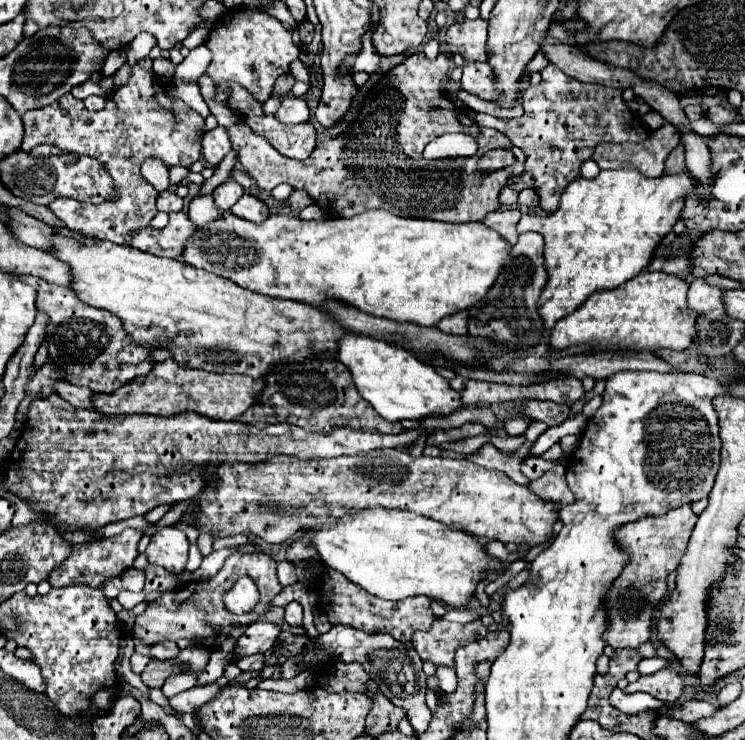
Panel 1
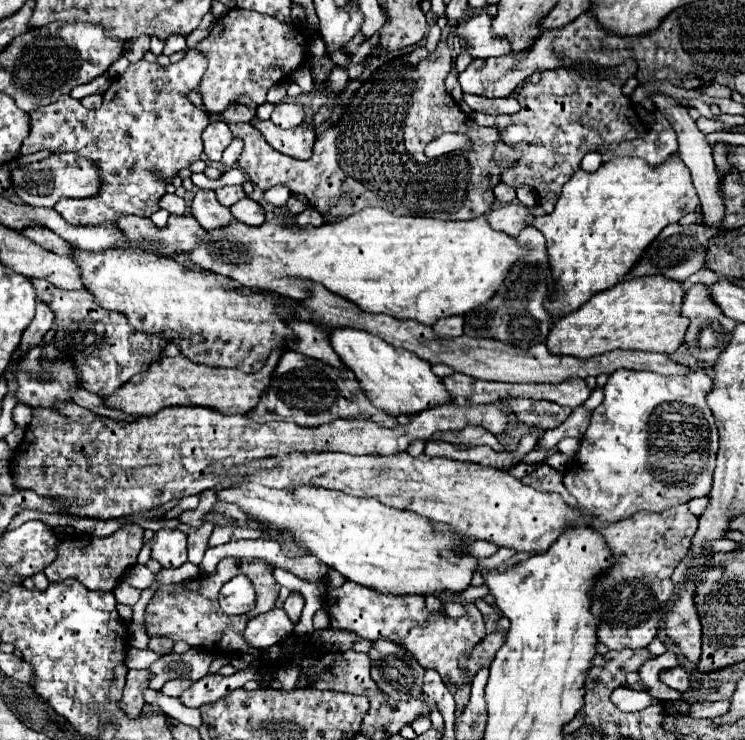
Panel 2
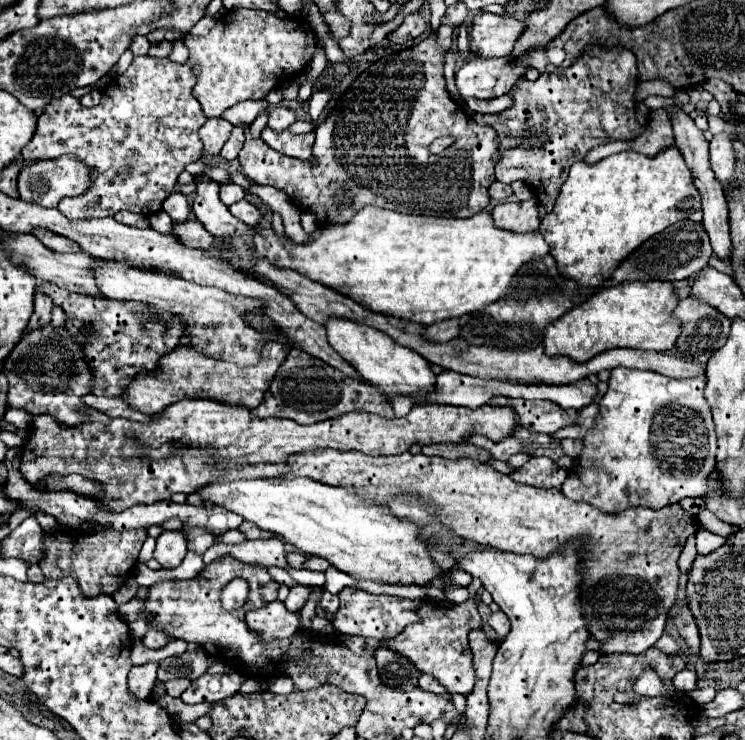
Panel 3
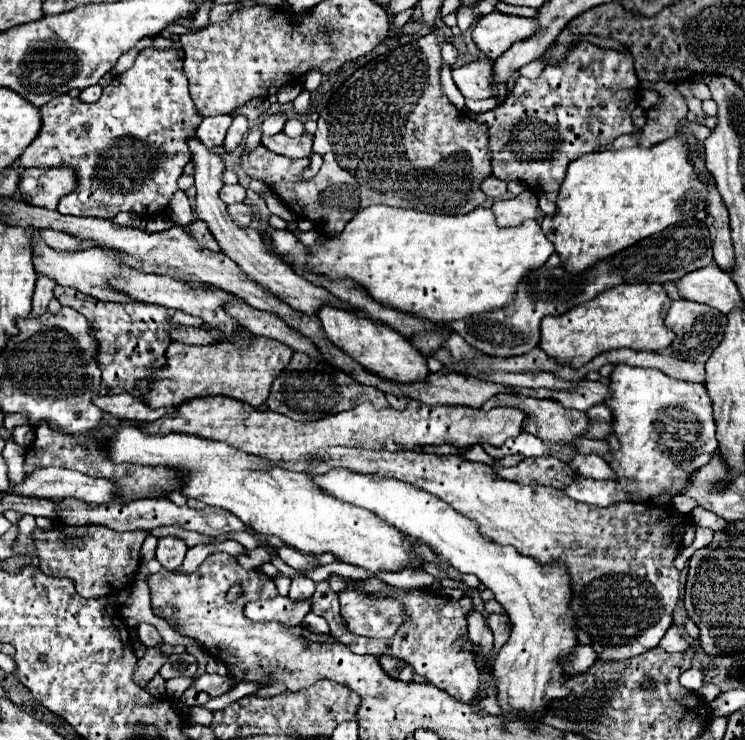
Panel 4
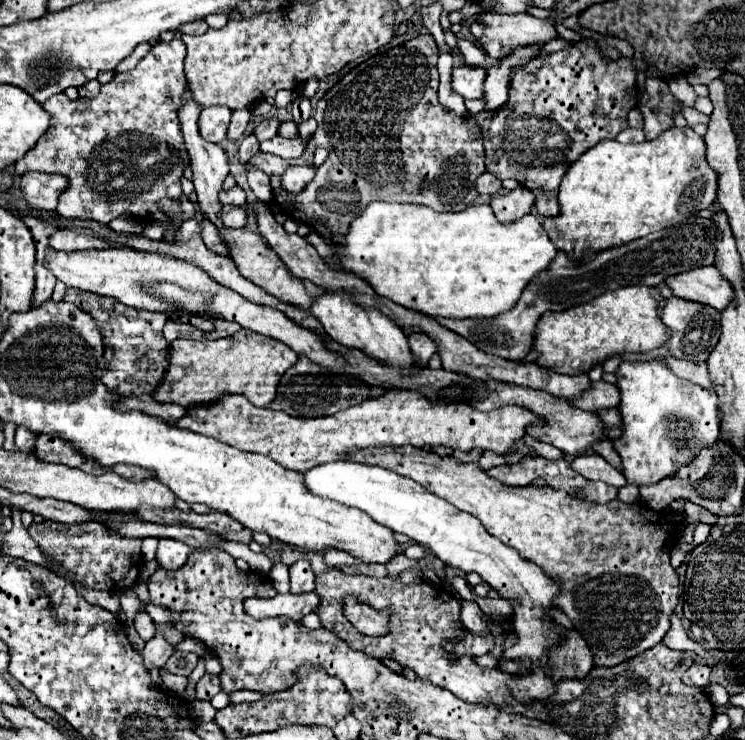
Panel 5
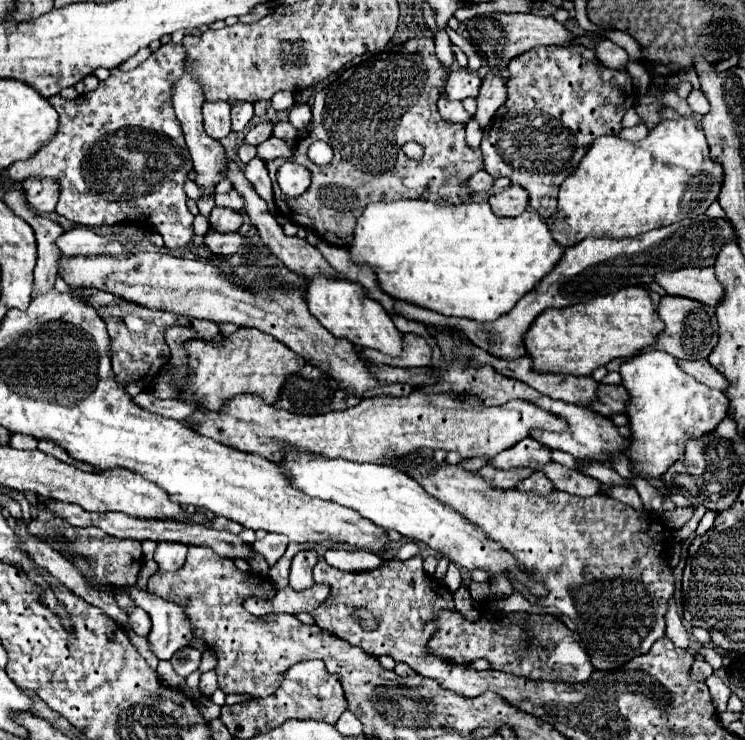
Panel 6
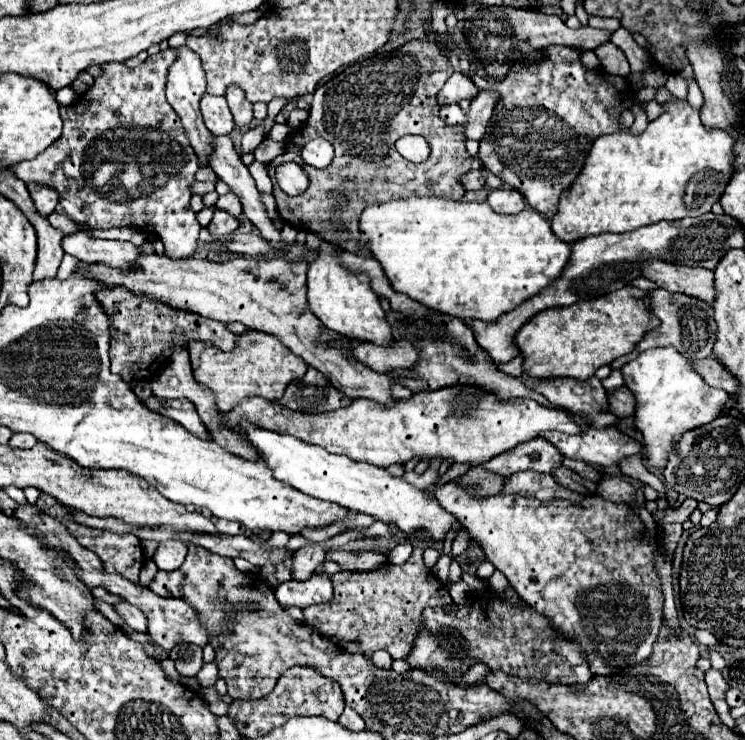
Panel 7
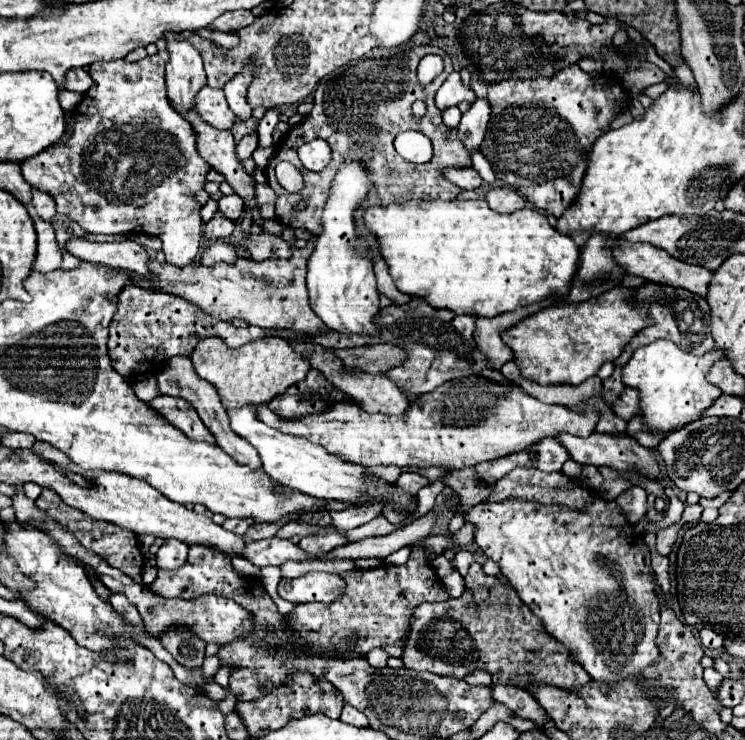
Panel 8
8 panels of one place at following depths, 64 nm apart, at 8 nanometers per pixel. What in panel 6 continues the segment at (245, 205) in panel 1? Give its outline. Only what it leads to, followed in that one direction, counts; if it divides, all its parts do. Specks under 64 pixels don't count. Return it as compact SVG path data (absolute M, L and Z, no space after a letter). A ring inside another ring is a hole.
M216 206L210 214L210 226L216 232L238 232L238 228L242 226L242 214L234 212L232 208Z

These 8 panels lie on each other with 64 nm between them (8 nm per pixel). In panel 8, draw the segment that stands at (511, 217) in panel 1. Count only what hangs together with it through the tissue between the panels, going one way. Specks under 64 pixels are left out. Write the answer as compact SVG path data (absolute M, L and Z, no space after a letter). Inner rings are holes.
M492 188L486 194L486 202L490 204L492 210L506 214L522 210L526 206L526 200L514 188Z

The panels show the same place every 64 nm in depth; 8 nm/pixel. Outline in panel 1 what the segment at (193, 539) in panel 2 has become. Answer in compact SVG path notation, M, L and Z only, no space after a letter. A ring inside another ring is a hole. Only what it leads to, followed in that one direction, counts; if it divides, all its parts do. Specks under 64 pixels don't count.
M196 544L190 545L189 548L189 555L186 564L186 570L188 572L194 572L196 569L199 568L201 562L203 560L203 556L200 553Z

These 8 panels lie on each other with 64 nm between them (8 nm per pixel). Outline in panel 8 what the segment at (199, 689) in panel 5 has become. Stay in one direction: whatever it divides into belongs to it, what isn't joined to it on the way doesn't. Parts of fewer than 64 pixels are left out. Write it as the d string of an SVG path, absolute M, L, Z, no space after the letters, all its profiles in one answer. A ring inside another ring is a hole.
M216 656L206 658L204 664L202 664L202 676L204 676L204 678L212 678L212 676L216 676L218 668L220 668L220 660L218 660Z

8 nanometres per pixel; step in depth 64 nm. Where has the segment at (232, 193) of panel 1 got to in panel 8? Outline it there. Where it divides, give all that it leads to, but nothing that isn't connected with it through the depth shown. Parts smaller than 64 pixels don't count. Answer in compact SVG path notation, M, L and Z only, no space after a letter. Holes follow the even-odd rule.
M230 194L230 196L222 196L218 200L218 210L224 212L224 216L228 216L230 220L240 220L242 212L244 212L244 202L240 200L240 196Z

